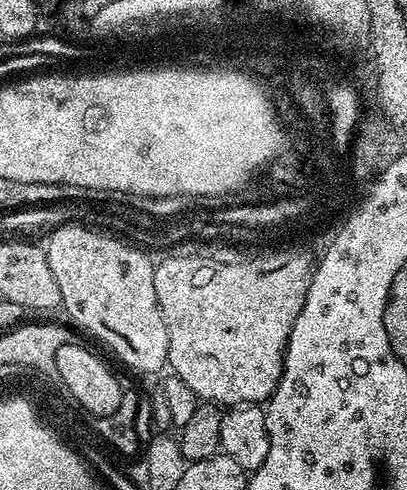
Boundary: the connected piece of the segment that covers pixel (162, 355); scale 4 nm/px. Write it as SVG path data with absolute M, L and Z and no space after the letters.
M83 222L63 223L47 232L46 250L50 261L50 273L58 281L58 293L62 311L65 311L81 332L89 331L100 343L105 343L122 362L136 371L152 375L165 370L170 349L170 337L166 337L166 325L156 308L154 293L154 259L147 250L125 241L112 233L93 229Z

